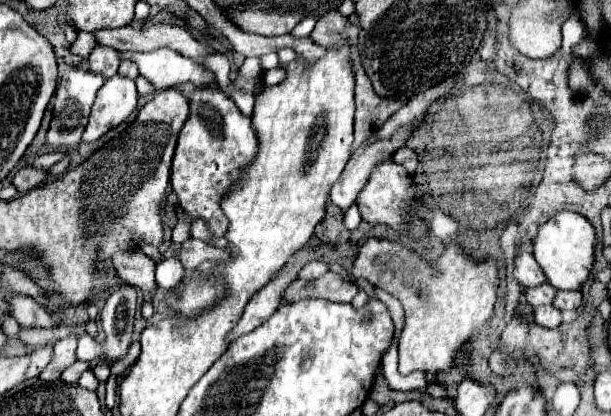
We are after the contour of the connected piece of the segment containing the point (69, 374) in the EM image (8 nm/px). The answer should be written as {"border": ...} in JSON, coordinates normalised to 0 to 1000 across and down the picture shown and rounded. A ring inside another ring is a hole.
{"border":[[[123,870],[123,875],[116,875],[116,880],[100,899],[100,913],[103,913],[103,918],[113,918],[113,923],[126,923],[129,904],[133,904],[139,889],[146,889],[146,875],[142,875],[142,870]]]}

